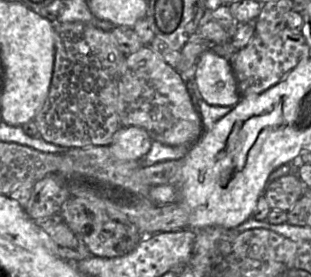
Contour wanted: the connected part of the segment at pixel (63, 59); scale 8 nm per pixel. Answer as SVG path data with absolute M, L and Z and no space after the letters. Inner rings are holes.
M51 22L55 46L52 79L47 99L33 119L42 139L65 148L109 145L114 134L127 126L141 127L152 140L170 146L192 145L200 137L204 131L200 113L185 81L149 46L125 57L111 33L91 23Z

